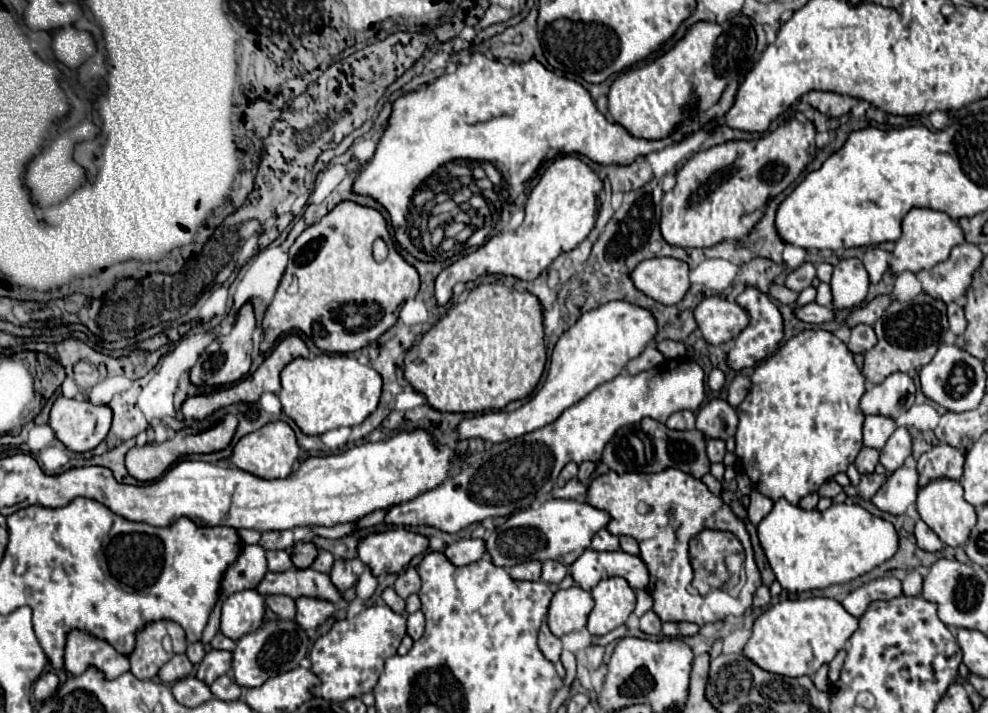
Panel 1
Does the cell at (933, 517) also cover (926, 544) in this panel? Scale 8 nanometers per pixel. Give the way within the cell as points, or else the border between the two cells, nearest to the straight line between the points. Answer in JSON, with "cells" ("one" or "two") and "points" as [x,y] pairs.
{"cells":"two","points":[[920,518],[934,531],[945,546]]}

